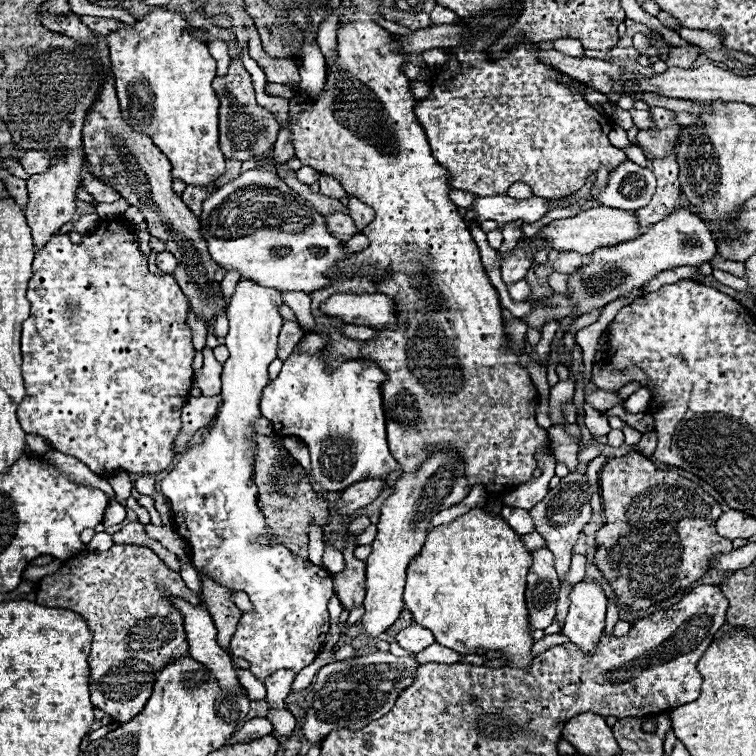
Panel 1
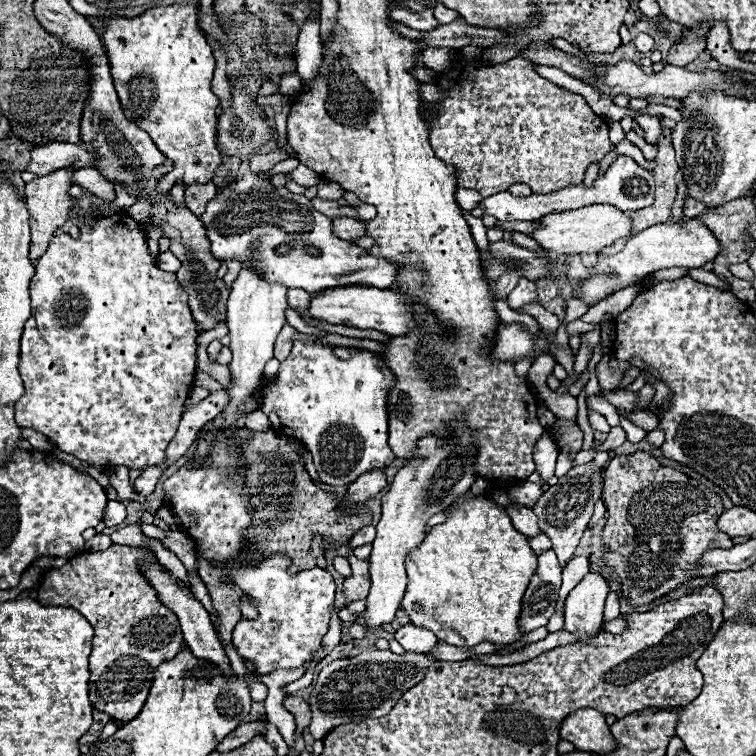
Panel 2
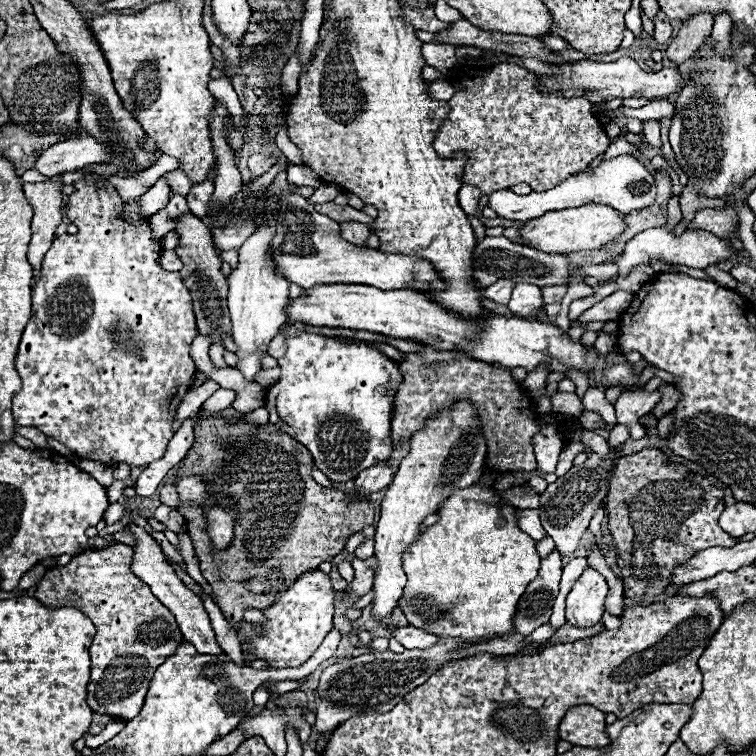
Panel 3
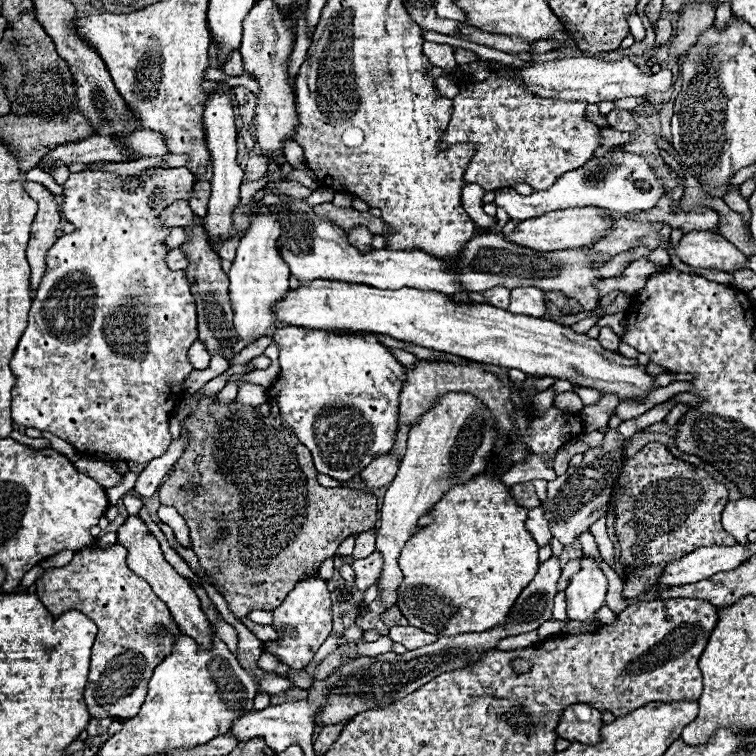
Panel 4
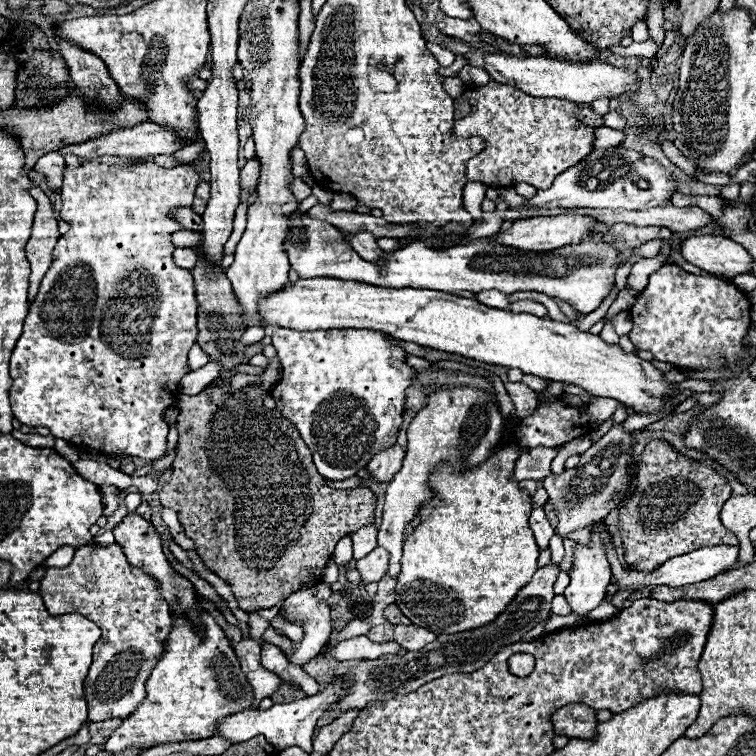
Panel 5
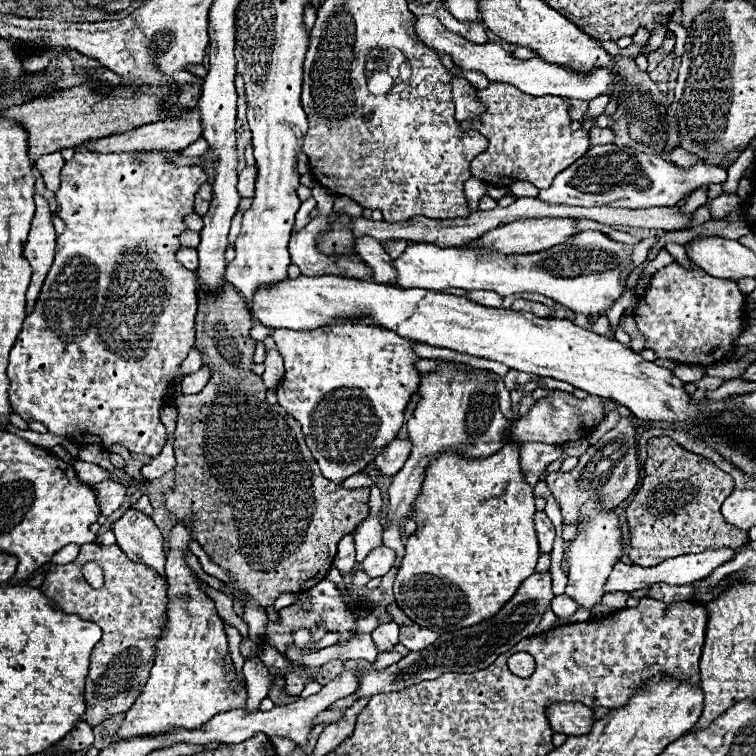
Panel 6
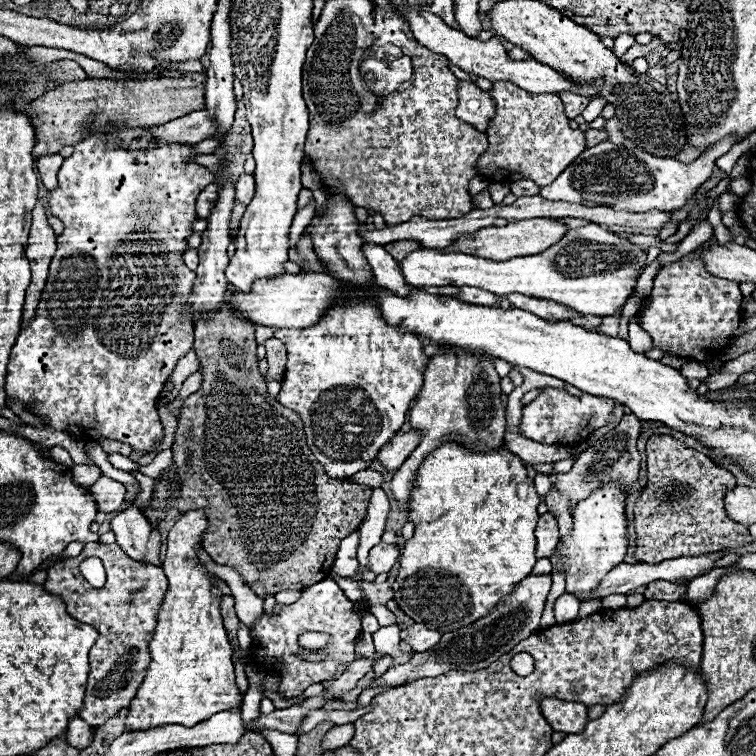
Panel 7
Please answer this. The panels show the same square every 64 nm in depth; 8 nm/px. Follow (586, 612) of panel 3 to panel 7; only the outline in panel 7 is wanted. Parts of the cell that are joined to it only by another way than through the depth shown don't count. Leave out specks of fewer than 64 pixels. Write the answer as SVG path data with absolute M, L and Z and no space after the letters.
M618 482L602 484L602 488L596 488L588 498L580 500L574 506L572 520L574 528L568 536L560 538L558 552L560 552L560 564L566 576L566 592L570 594L588 594L590 588L598 586L602 582L602 576L606 576L612 568L624 562L626 550L628 550L628 518L626 518L626 492Z

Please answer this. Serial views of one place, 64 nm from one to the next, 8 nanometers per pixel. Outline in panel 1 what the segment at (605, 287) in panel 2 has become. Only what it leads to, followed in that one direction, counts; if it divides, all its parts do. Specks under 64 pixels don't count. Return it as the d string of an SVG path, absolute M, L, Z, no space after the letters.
M678 208L662 222L650 226L638 238L622 242L618 246L596 250L592 254L592 264L582 266L580 272L570 276L570 296L552 294L550 300L544 298L534 302L534 310L526 316L526 324L542 330L542 326L548 320L562 320L572 310L580 310L580 314L586 314L590 310L602 308L618 296L630 292L632 288L642 288L648 280L652 280L656 274L664 270L672 270L678 266L702 266L704 262L710 262L714 256L716 240L710 228L700 220L700 216L690 214L686 208Z

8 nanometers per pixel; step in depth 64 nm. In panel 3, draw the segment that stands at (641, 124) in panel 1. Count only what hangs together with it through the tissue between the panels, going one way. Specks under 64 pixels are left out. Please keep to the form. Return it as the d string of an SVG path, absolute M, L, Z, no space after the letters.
M648 120L643 122L643 131L647 143L657 148L660 148L662 145L660 129L660 123L657 120Z

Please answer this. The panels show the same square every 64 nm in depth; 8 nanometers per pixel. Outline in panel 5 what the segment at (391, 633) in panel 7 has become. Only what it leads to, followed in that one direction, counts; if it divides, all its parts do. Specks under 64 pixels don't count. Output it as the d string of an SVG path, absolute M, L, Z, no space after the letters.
M386 622L386 624L380 624L380 626L374 626L370 632L368 632L368 638L374 640L374 642L392 642L394 640L394 624Z

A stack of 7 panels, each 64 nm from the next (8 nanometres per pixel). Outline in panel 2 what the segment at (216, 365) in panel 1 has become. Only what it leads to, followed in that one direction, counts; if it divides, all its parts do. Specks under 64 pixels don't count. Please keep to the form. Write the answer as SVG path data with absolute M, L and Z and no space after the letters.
M200 370L196 371L195 374L195 381L193 382L193 385L195 387L205 387L210 390L210 392L215 392L216 390L222 389L221 385L216 382L209 374L206 374L205 372L200 372Z

